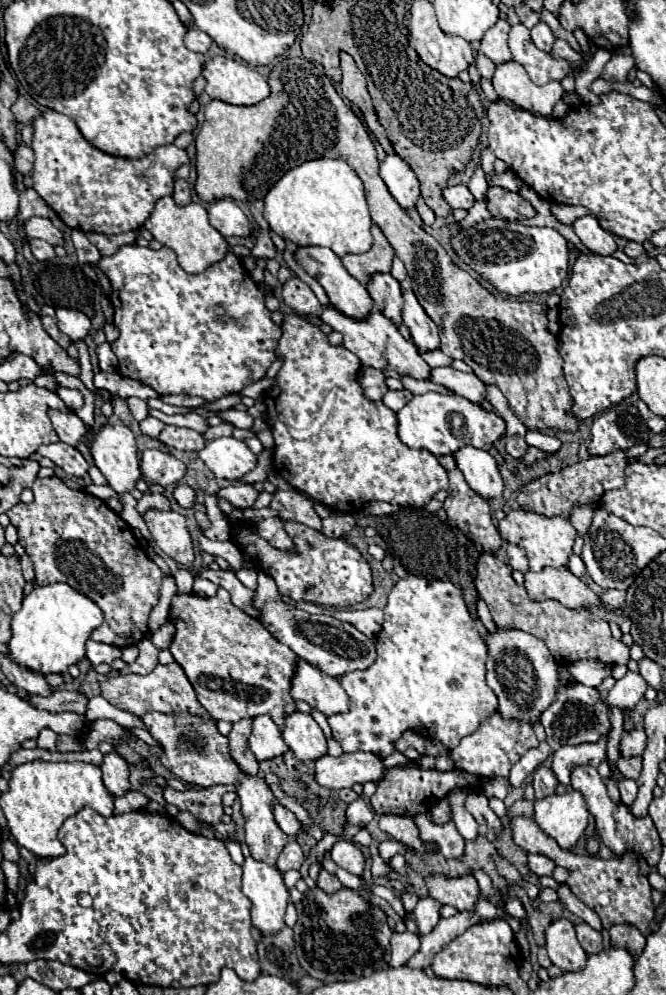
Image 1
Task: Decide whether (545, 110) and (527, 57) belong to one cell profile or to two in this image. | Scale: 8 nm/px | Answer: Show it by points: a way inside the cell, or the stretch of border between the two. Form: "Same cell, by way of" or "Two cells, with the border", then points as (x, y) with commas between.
Two cells, with the border (513, 60), (520, 63), (524, 67), (525, 72), (528, 72), (530, 79), (538, 85), (545, 85), (553, 80), (560, 81)

